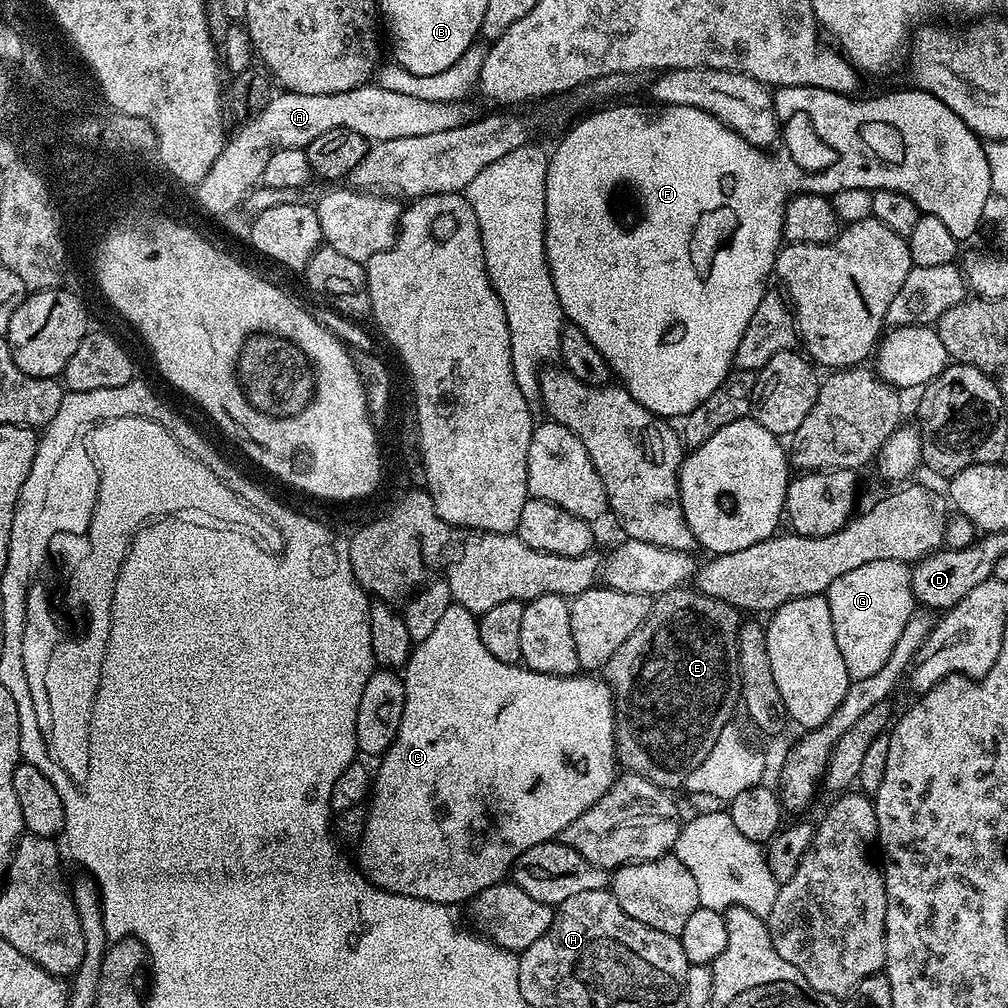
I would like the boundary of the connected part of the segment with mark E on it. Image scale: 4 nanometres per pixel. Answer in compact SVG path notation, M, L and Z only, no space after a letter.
M681 586L669 592L664 592L653 599L652 608L646 614L642 626L638 626L638 630L634 630L634 634L630 634L630 638L626 638L626 642L622 642L622 646L618 646L618 650L614 650L614 658L610 658L610 662L604 665L602 669L603 675L606 677L606 683L612 690L613 697L617 701L624 700L622 719L619 721L616 730L616 758L627 771L637 772L638 775L646 778L651 784L657 784L659 788L673 790L672 788L678 786L680 788L686 784L690 772L697 769L698 764L713 749L719 732L730 723L731 716L728 715L731 714L732 707L737 707L738 704L740 675L736 669L736 663L738 662L736 636L740 633L741 623L742 616L737 608L722 602L718 598L710 598L688 586Z

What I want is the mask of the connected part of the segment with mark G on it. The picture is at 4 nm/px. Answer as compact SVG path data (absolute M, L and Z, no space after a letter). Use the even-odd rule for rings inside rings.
M902 560L866 562L866 566L858 566L858 570L850 570L850 574L838 577L828 587L826 595L830 606L830 618L834 622L834 638L838 650L842 650L842 662L846 662L849 677L852 680L861 680L870 678L870 674L878 674L878 670L886 666L886 658L894 654L894 646L898 638L902 638L902 630L914 611L909 565Z

